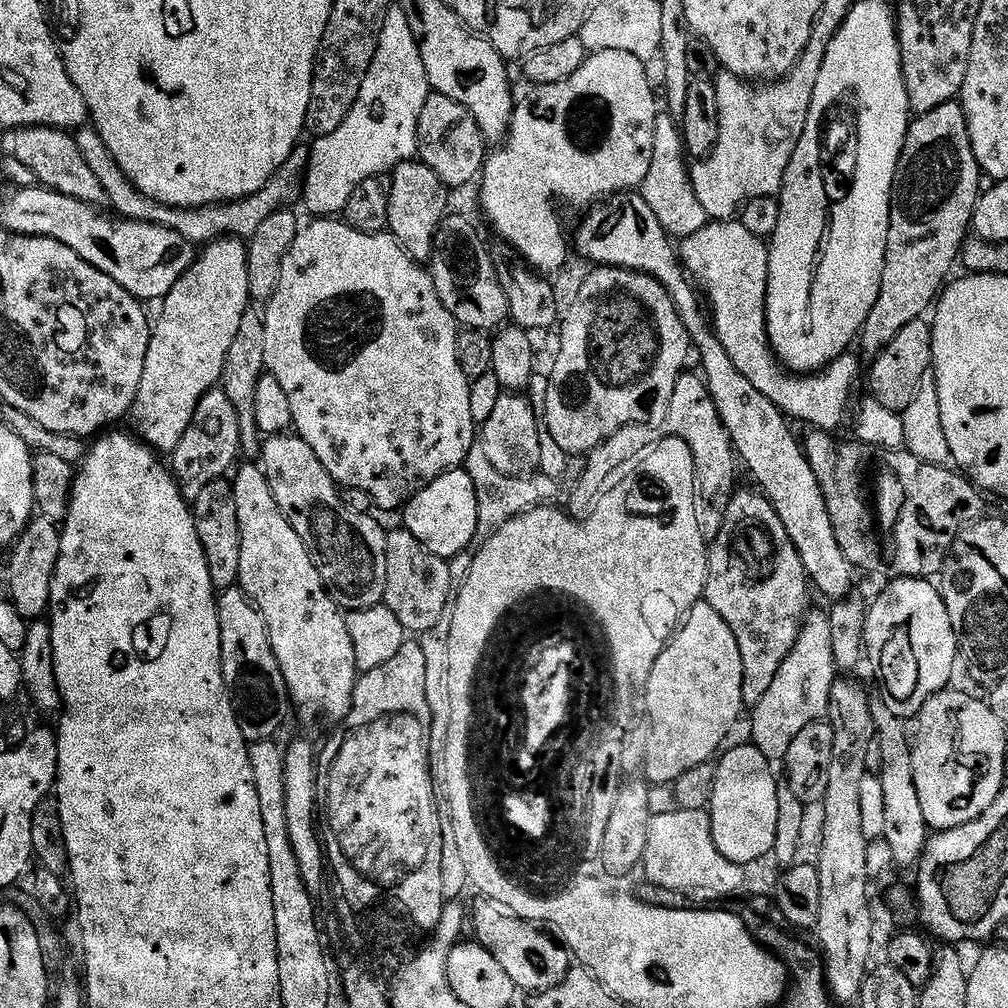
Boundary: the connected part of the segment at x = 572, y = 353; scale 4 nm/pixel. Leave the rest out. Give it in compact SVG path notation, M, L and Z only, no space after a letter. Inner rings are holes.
M596 266L591 269L593 272L584 280L584 285L576 292L576 301L572 305L567 305L562 316L562 323L559 325L560 332L560 353L556 356L556 361L552 364L552 381L548 384L548 393L544 396L544 408L542 404L542 421L549 427L550 435L555 439L562 450L569 456L583 456L600 444L606 442L612 434L622 430L627 424L655 425L664 419L667 411L670 410L670 402L674 398L674 386L680 383L680 377L685 371L684 363L690 356L690 341L688 331L678 316L678 310L653 276L647 276L645 272L631 272L629 268L610 268L607 266Z

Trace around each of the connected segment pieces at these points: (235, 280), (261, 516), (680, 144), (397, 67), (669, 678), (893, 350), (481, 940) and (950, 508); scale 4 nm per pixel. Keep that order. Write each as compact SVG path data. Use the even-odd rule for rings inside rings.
M227 235L223 239L204 244L186 274L182 274L170 294L164 296L159 308L160 317L157 320L155 317L152 324L150 346L146 350L146 366L142 370L142 382L138 385L136 401L132 403L130 420L136 423L135 435L153 452L171 454L176 451L178 442L182 442L182 434L186 434L186 426L190 426L198 410L198 402L202 402L204 395L223 381L226 354L238 335L242 314L250 311L247 243L243 239Z
M256 462L244 463L248 464L241 463L232 480L242 534L239 587L264 616L270 646L278 666L282 666L282 678L286 678L295 711L342 722L350 714L358 679L345 613L328 595L302 538L274 502L274 490L270 490L263 468Z
M667 114L657 115L654 126L654 158L638 191L643 196L646 206L650 206L654 214L658 214L658 222L662 222L664 231L672 238L696 234L710 223L706 210L695 197L689 171L690 164L686 159L681 125Z
M393 10L386 14L386 22L382 26L382 38L378 42L378 50L374 54L374 62L370 62L370 70L366 74L366 82L362 82L362 90L358 94L358 102L346 114L346 122L334 130L329 136L317 136L311 141L308 171L304 176L302 204L305 204L316 218L332 218L343 213L346 202L350 202L350 194L365 178L386 176L393 168L405 164L417 155L418 149L418 117L422 115L422 106L426 106L426 98L430 95L426 66L422 66L422 54L418 42L414 38L414 30L410 30L410 22L406 22L406 14Z
M706 602L693 606L688 628L684 628L680 640L676 640L676 644L654 662L648 679L652 682L652 703L646 706L646 716L651 723L652 733L642 772L649 785L672 786L678 778L682 778L682 774L686 774L686 770L694 770L694 766L709 763L725 747L724 739L731 734L744 708L746 689L742 657L734 633L730 626L726 626L722 614L718 614L718 610Z
M921 318L910 322L903 330L894 334L894 342L886 346L871 361L872 369L867 369L868 388L871 399L876 400L886 410L901 414L914 402L914 394L922 382L922 378L929 375L932 367L932 326L927 319Z
M476 898L472 906L470 904L470 928L476 931L475 943L482 945L486 950L490 950L490 954L494 954L496 961L502 965L502 970L506 970L506 974L510 974L510 978L521 993L535 994L545 992L550 986L558 986L558 982L562 982L573 967L573 957L559 939L553 938L551 940L546 933L539 932L536 929L539 927L535 923L526 921L521 916L515 916L497 900Z
M819 430L809 431L808 437L803 437L802 447L806 458L810 462L810 470L814 470L814 478L818 478L818 482L822 488L822 494L825 495L826 506L830 514L830 521L833 522L834 535L841 546L842 554L852 564L853 569L864 572L873 572L876 576L888 576L887 578L936 578L944 568L944 563L952 549L956 536L960 535L960 531L969 525L980 520L985 515L984 500L981 489L977 488L967 476L959 471L953 470L948 466L939 464L927 464L924 460L919 460L914 454L910 454L906 450L897 450L895 448L879 448L878 446L870 446L859 442L851 442L852 444L839 444L835 439L835 435L822 432Z

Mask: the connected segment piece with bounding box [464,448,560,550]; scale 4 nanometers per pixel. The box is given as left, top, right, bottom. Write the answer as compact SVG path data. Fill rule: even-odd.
M482 448L472 449L465 460L464 469L470 474L478 494L478 530L474 530L472 539L472 548L476 550L515 516L521 516L523 512L529 512L532 508L551 505L560 495L560 484L557 479L541 474L533 475L531 479L524 476L506 476L490 462Z

